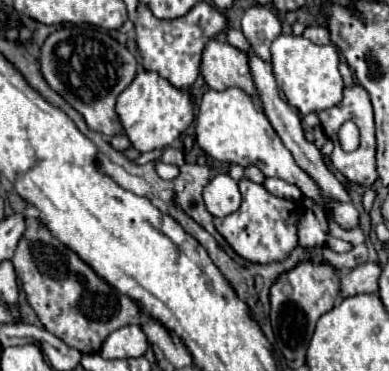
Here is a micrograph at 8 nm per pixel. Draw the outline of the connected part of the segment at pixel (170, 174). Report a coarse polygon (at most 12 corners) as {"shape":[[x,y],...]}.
{"shape":[[157,162],[157,174],[163,180],[175,180],[179,166]]}

